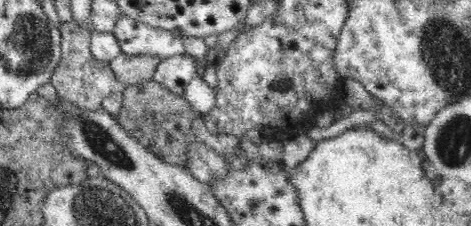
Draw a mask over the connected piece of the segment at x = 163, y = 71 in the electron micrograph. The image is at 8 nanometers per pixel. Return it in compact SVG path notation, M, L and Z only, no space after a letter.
M184 52L182 55L177 54L162 59L157 65L152 80L157 81L173 94L183 95L187 85L197 75L195 58L189 56Z

